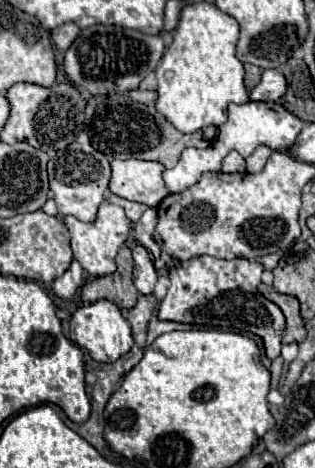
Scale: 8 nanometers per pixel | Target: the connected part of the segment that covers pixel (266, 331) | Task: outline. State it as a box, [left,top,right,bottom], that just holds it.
[158,255,286,359]

